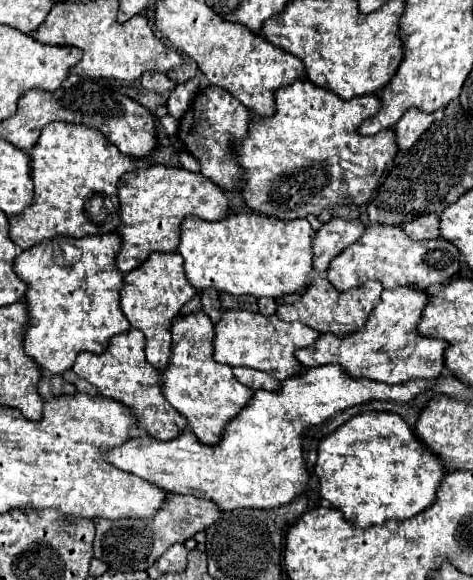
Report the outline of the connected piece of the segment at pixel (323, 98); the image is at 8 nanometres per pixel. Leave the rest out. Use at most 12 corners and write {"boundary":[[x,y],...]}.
{"boundary":[[307,79],[239,147],[247,205],[365,205],[399,151],[381,99]]}

